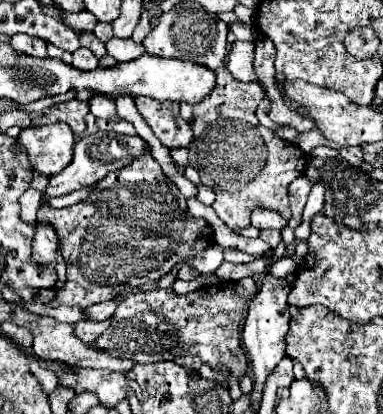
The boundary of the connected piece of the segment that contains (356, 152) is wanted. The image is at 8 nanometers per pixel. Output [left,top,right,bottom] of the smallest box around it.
[338,147,364,165]

